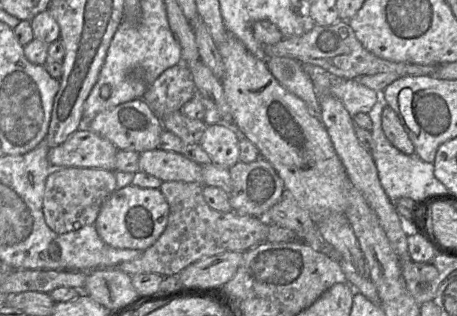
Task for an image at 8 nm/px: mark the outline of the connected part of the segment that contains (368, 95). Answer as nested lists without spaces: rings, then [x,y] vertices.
[[[334,79],[330,92],[342,102],[351,117],[358,113],[368,114],[378,99],[376,91],[357,80]]]

